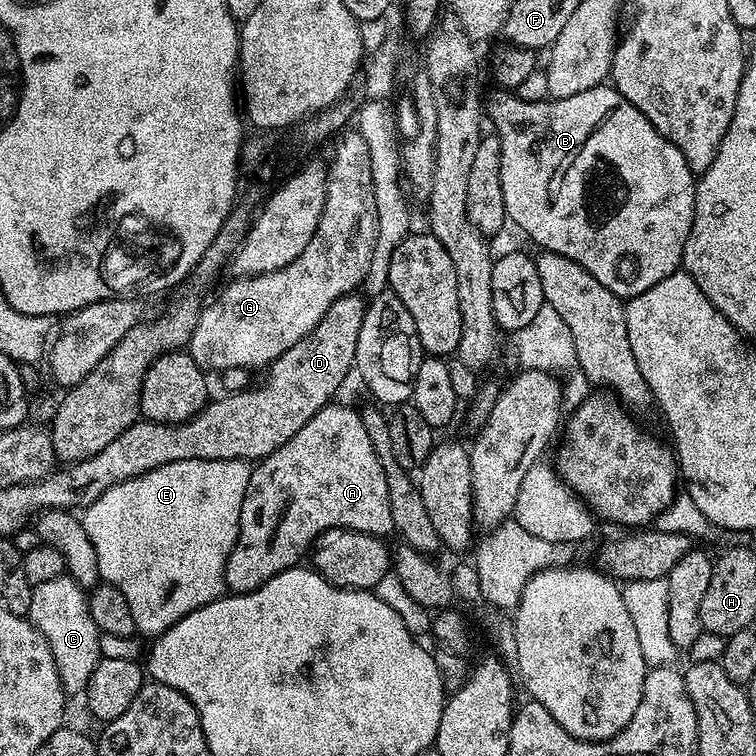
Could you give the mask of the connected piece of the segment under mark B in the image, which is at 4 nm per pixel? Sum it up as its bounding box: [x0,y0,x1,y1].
[486,86,697,298]

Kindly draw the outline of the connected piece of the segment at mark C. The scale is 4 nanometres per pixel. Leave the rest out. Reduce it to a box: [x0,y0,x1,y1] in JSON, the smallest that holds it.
[27,574,101,693]

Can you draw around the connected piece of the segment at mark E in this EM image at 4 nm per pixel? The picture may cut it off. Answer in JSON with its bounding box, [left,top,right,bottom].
[82,460,253,637]

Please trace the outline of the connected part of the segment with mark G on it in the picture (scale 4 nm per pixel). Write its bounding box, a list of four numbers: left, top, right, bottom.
[187,130,378,369]

